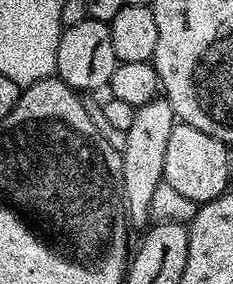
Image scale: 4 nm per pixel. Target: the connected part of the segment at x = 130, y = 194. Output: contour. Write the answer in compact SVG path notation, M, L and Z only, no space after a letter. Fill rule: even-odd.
M163 97L151 99L136 108L134 121L130 129L125 131L126 147L120 153L122 161L122 185L124 196L124 218L129 228L144 229L149 226L151 202L155 189L164 182L164 166L166 165L166 144L170 142L170 133L178 120L172 106Z

